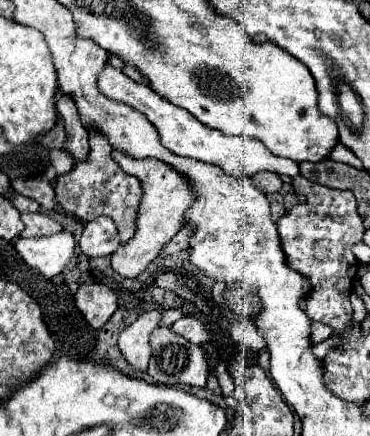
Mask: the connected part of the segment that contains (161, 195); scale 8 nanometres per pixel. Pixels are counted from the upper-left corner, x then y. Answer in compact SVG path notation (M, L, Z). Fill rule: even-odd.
M113 150L113 158L123 168L123 172L139 178L143 188L143 196L137 210L137 220L135 220L137 222L135 234L133 238L129 238L129 242L121 244L111 256L111 266L119 276L135 278L159 256L161 246L165 246L165 242L169 242L169 238L173 238L173 234L181 230L183 214L191 206L191 200L195 196L193 196L193 188L189 188L189 182L165 162L159 162L153 158L135 160L117 150Z

